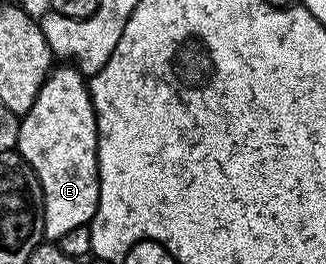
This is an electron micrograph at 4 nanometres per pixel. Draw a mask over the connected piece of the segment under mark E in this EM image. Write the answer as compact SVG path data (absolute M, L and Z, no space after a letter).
M75 67L53 68L38 91L38 99L34 99L34 107L30 107L30 111L26 111L19 118L19 122L16 149L40 180L44 196L44 236L49 242L58 243L62 235L74 231L74 227L82 227L91 222L100 198L100 164L96 154L98 147L96 112L92 106L92 96L88 94L88 81L84 74Z

